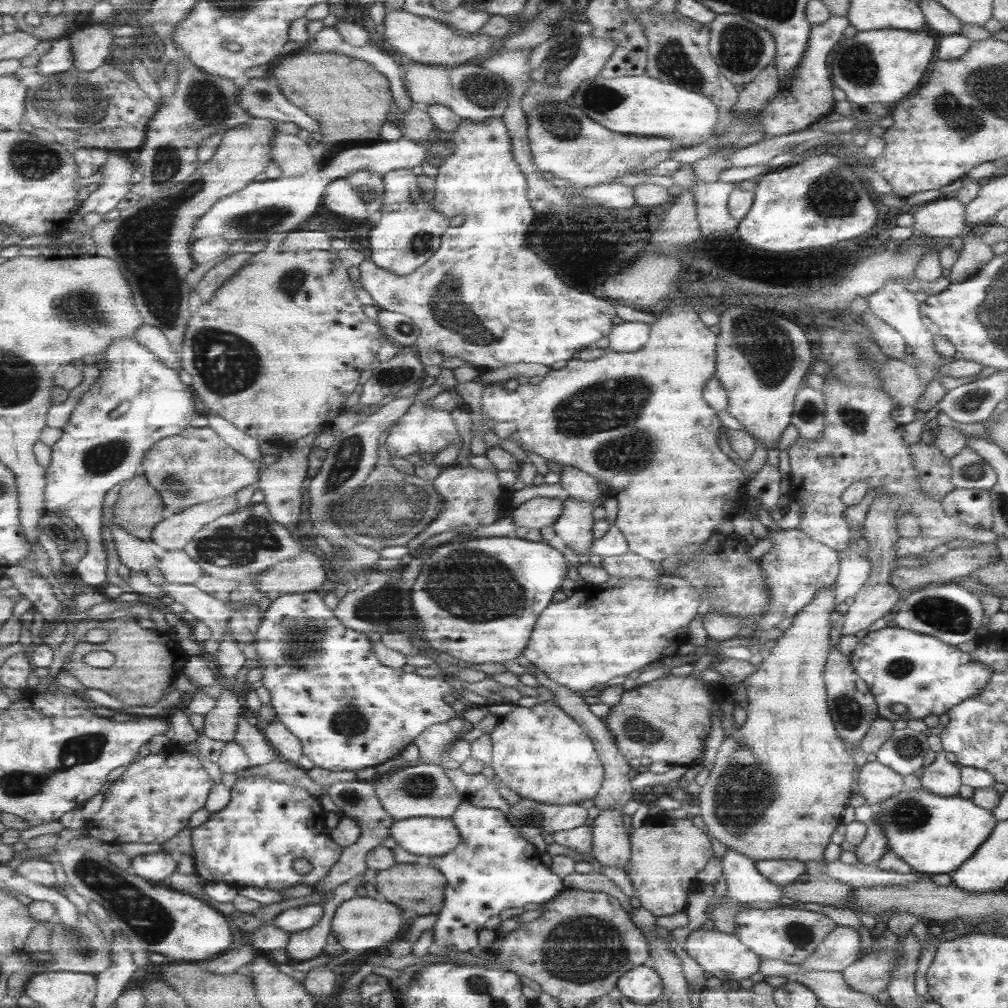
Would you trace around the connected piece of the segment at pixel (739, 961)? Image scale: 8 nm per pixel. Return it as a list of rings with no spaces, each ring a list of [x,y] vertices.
[[[701,930],[691,932],[681,947],[693,958],[705,972],[709,972],[715,978],[725,982],[726,980],[745,980],[753,976],[760,968],[760,957],[753,954],[744,943],[740,942],[735,934],[713,930]]]

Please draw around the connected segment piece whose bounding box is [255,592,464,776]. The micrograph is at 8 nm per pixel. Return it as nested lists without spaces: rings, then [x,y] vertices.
[[[317,592],[311,594],[287,594],[284,597],[275,599],[269,605],[269,610],[264,612],[264,621],[261,622],[261,628],[257,632],[257,642],[255,644],[257,659],[262,670],[262,686],[270,690],[272,701],[270,705],[276,710],[278,720],[291,731],[292,734],[302,740],[304,746],[304,755],[307,756],[315,767],[327,769],[330,771],[346,771],[351,776],[356,770],[371,768],[385,764],[388,760],[393,760],[403,754],[403,750],[413,743],[417,737],[425,733],[431,726],[446,723],[451,718],[461,715],[460,711],[455,710],[451,703],[447,702],[447,696],[453,696],[455,699],[464,699],[459,692],[447,680],[441,677],[423,677],[414,672],[405,673],[402,669],[393,669],[384,666],[377,658],[373,650],[373,643],[370,636],[357,630],[351,630],[335,615],[334,610],[329,610],[325,604],[325,598]]]

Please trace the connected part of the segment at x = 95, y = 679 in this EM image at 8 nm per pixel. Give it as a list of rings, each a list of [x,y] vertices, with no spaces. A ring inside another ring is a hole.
[[[118,616],[114,620],[110,621],[87,621],[82,620],[78,623],[75,630],[73,631],[74,639],[77,644],[69,654],[70,662],[63,664],[64,670],[69,675],[75,677],[85,688],[97,688],[97,690],[103,690],[111,696],[115,696],[117,700],[121,700],[124,706],[155,706],[167,692],[167,688],[173,684],[175,677],[183,672],[185,665],[190,660],[190,657],[179,648],[177,640],[171,636],[171,634],[164,634],[158,632],[156,629],[147,630],[143,628],[139,622],[136,622],[134,618],[128,618],[124,616]],[[103,629],[109,633],[109,640],[102,644],[89,644],[85,642],[83,638],[89,630]],[[97,651],[108,651],[109,653],[115,654],[115,664],[109,669],[105,668],[93,668],[89,664],[85,664],[85,656],[91,654],[91,652]]]

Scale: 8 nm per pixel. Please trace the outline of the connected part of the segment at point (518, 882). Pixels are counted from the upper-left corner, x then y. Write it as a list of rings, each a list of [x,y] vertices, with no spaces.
[[[465,800],[452,819],[461,831],[461,844],[445,857],[431,857],[429,864],[448,879],[444,894],[445,902],[433,928],[433,943],[459,952],[469,952],[479,944],[479,931],[483,928],[482,924],[487,924],[489,918],[501,914],[504,908],[519,908],[527,904],[542,905],[566,890],[564,878],[557,875],[551,866],[547,867],[541,863],[541,852],[511,824],[507,814],[502,810],[473,806]]]

